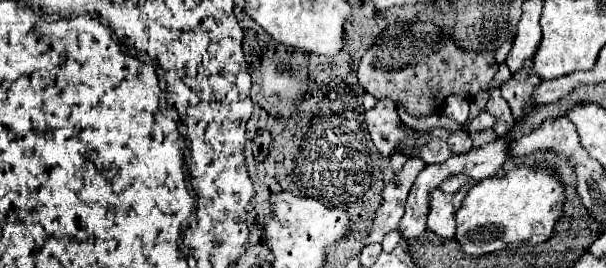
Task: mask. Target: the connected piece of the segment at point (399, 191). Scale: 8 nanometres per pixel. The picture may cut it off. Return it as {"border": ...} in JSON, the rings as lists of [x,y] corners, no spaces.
{"border":[[[413,156],[403,164],[403,168],[395,174],[395,178],[385,186],[383,204],[377,210],[373,230],[371,230],[369,238],[365,240],[365,244],[381,242],[387,232],[391,232],[391,230],[395,230],[399,226],[399,222],[403,218],[403,208],[405,208],[405,202],[407,202],[407,194],[409,194],[411,186],[415,184],[417,174],[425,166],[427,164],[423,162],[423,158]]]}

